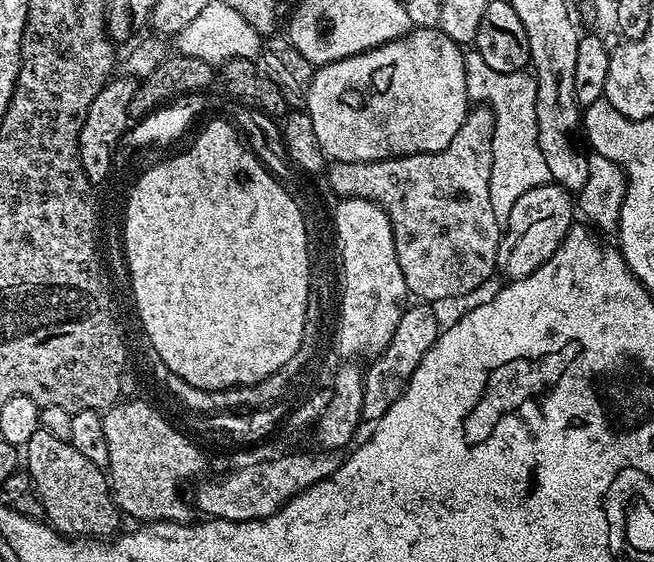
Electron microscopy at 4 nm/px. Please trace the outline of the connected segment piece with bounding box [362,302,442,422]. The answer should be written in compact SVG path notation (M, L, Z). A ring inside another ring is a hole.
M412 302L407 305L398 318L398 326L394 326L394 335L388 339L386 350L382 350L379 356L371 361L369 368L363 369L364 389L362 390L362 410L364 411L364 420L375 422L402 398L402 394L408 389L410 378L414 378L414 370L426 358L426 350L434 346L434 342L440 337L442 323L436 317L436 312L431 303Z

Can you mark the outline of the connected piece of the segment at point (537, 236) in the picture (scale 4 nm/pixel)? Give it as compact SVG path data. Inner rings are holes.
M555 182L526 190L526 194L514 202L514 210L510 210L510 218L503 229L496 255L496 272L504 275L505 281L511 282L524 280L538 270L538 266L545 264L568 237L568 229L574 224L572 208L574 212L573 193L571 196L562 185Z

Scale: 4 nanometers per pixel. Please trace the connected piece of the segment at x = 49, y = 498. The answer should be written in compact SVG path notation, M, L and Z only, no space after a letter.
M41 427L31 436L30 442L23 445L22 456L28 476L40 495L47 523L60 535L69 538L112 538L121 531L122 513L116 507L105 469L94 466L94 462L78 454L78 450L74 450L67 440L54 438L54 434Z

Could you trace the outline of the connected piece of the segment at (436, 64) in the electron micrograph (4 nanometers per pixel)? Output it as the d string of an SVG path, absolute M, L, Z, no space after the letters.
M417 28L409 31L408 35L400 40L391 40L388 44L380 44L368 52L357 56L347 56L345 60L335 60L333 64L317 67L312 73L312 81L308 87L306 111L310 122L314 122L314 134L318 134L318 142L322 146L325 157L332 162L357 164L371 160L391 160L401 156L412 156L415 152L441 152L443 148L450 146L450 138L458 134L458 126L462 126L462 122L468 117L470 111L464 55L461 45L455 44L446 33L436 28Z

